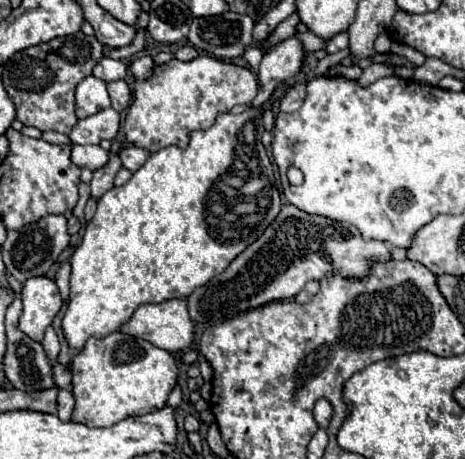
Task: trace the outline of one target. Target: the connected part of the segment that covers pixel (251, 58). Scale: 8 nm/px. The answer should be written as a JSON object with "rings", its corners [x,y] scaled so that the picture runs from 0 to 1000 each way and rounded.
{"rings":[[[535,100],[535,105],[529,105],[529,109],[525,111],[523,124],[533,142],[542,148],[551,166],[555,166],[557,137],[561,135],[568,118],[583,113],[587,107],[589,102],[581,102],[570,111],[551,105],[548,100]]]}

